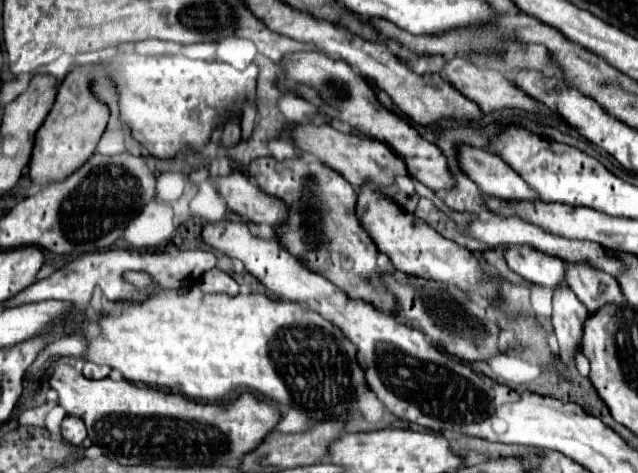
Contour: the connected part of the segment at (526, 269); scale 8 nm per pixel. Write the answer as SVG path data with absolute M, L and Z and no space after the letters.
M507 247L505 259L513 273L521 275L533 285L543 285L555 291L565 283L565 263L561 259L535 251L533 247Z

